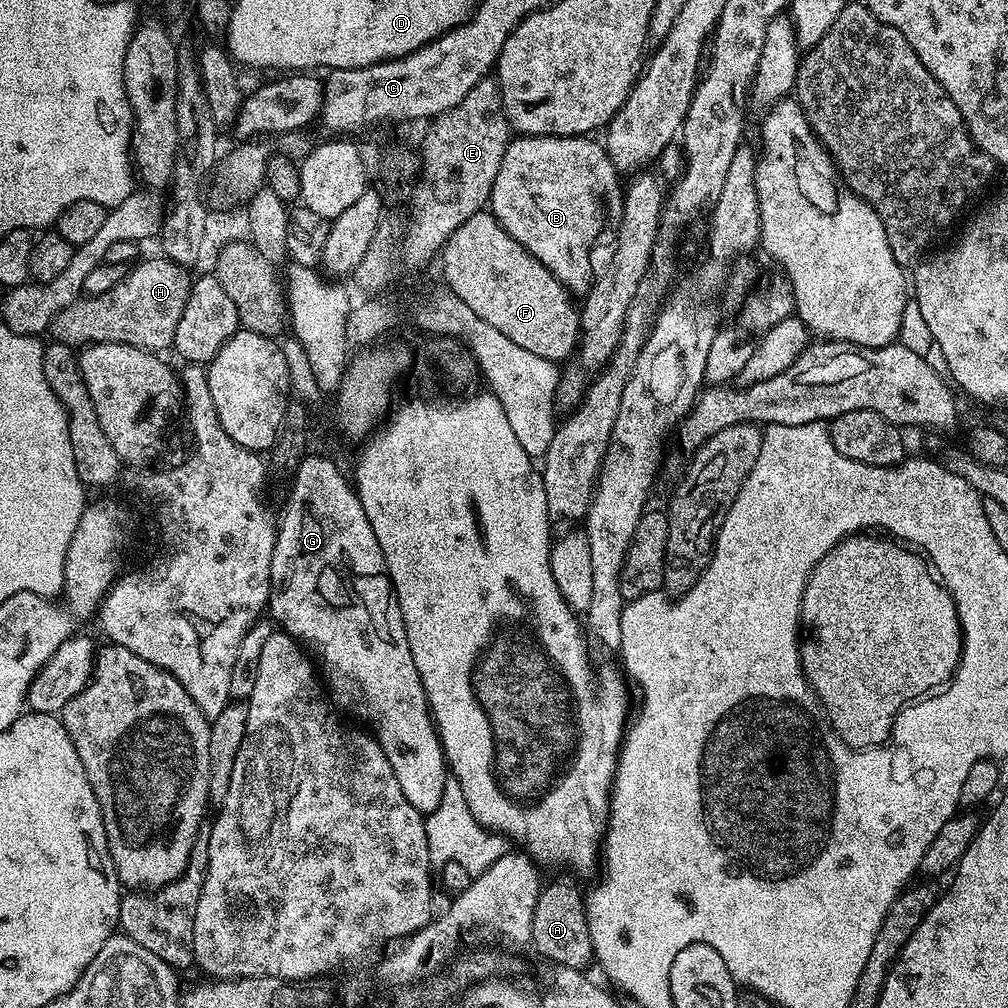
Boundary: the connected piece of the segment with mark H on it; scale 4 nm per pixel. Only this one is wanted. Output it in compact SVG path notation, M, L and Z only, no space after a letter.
M156 254L153 260L142 260L127 269L122 282L118 282L112 292L85 295L59 312L50 329L51 339L73 346L129 344L157 354L163 353L163 348L171 349L192 280L184 266L163 254Z

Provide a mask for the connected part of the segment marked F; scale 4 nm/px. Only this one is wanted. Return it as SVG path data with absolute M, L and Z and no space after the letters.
M490 211L466 218L466 222L450 234L438 253L438 264L444 267L443 283L462 298L478 318L506 334L515 345L555 362L577 351L580 314L573 293L503 230Z

